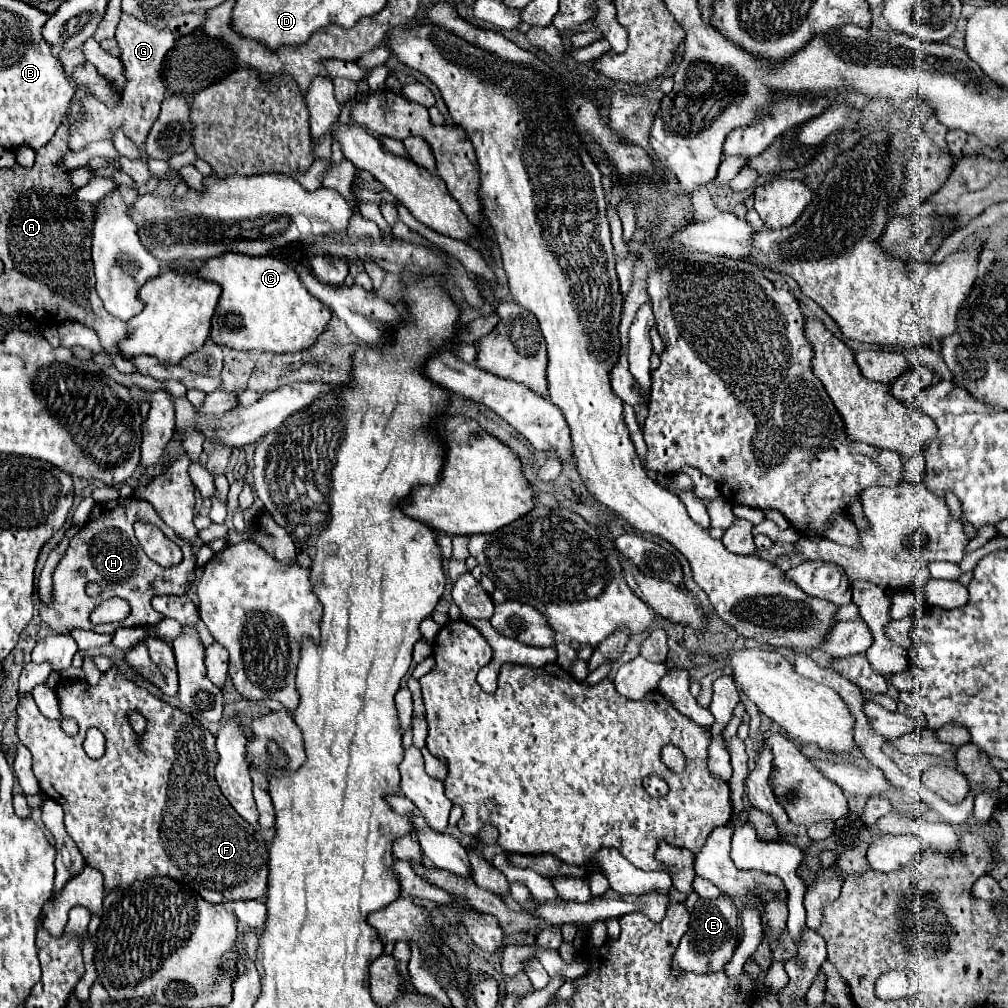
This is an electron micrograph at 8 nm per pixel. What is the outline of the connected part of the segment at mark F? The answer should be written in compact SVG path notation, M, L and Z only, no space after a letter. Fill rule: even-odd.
M116 667L102 673L98 685L90 685L84 679L60 679L54 693L60 713L64 717L74 717L80 731L74 737L68 737L58 721L44 717L32 695L24 693L18 695L16 733L32 753L32 769L40 789L64 807L68 835L78 845L86 863L102 871L108 889L126 887L138 879L154 875L168 875L190 885L210 903L262 899L266 895L266 841L262 839L260 829L248 825L220 793L214 779L214 767L218 761L218 751L214 747L216 737L208 729L204 729L194 717L126 679ZM132 711L142 713L146 719L146 729L140 741L136 741L130 725ZM88 727L98 727L106 737L106 753L100 759L90 759L82 749Z

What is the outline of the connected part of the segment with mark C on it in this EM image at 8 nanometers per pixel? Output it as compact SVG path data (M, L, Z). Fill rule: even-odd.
M224 253L206 261L198 275L222 285L222 297L210 333L218 345L246 351L260 349L270 353L296 353L312 347L332 317L332 311L308 293L294 267L278 255L252 257L242 253Z

